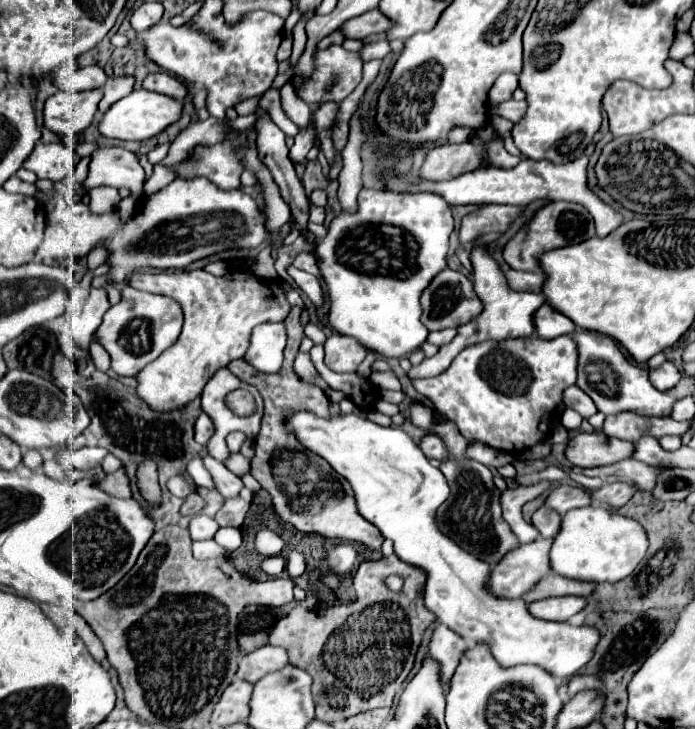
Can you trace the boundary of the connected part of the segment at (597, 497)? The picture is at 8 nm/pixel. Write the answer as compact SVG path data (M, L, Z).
M622 482L604 484L600 490L592 492L592 502L606 504L606 506L618 510L632 498L632 494L634 494L634 486L632 484L622 484Z

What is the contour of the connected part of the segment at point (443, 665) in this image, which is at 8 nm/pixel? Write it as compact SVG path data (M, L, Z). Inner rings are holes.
M436 622L434 636L430 642L430 658L440 666L440 682L444 688L444 696L450 690L450 678L466 650L468 650L468 644L460 636L452 634L452 630Z

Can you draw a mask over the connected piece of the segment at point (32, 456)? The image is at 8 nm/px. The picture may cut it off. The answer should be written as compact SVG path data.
M26 450L24 456L22 456L22 464L28 466L28 468L32 468L32 470L38 470L42 466L42 460L44 460L42 454L36 452L36 450Z

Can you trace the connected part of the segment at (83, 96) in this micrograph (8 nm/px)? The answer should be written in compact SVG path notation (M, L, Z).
M102 90L84 92L56 92L44 104L44 124L48 130L64 136L82 132L94 120Z

